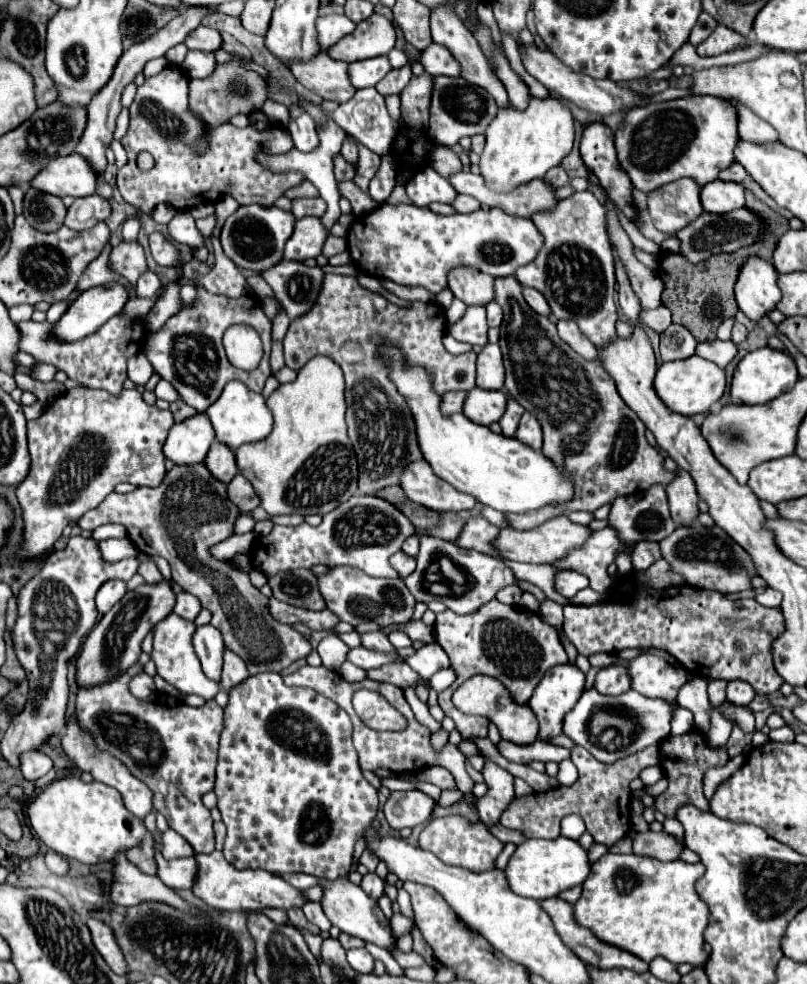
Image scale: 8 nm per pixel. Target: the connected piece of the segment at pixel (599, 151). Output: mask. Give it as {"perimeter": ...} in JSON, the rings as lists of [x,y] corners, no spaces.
{"perimeter":[[[602,122],[588,124],[580,138],[580,156],[598,176],[616,208],[620,208],[628,218],[634,218],[636,210],[632,206],[630,178],[622,174],[622,168],[618,168],[618,158],[614,156],[614,132]]]}

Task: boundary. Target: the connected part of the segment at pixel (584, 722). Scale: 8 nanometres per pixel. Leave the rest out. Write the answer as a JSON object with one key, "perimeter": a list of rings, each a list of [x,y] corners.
{"perimeter":[[[594,688],[586,690],[578,704],[564,716],[562,734],[584,746],[596,760],[612,764],[648,746],[658,746],[670,734],[672,706],[664,700],[646,698],[634,690],[620,696],[602,696]]]}

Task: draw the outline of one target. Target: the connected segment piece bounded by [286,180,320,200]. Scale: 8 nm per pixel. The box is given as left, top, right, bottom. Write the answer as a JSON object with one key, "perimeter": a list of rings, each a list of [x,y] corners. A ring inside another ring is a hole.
{"perimeter":[[[304,180],[302,186],[292,188],[290,192],[286,192],[286,198],[290,198],[290,200],[296,200],[296,198],[318,198],[318,196],[320,194],[318,194],[316,186],[312,182],[308,182],[308,180]]]}

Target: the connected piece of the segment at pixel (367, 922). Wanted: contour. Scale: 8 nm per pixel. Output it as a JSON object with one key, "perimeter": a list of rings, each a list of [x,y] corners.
{"perimeter":[[[318,878],[320,886],[322,886],[322,910],[328,916],[328,920],[332,922],[332,926],[338,926],[342,932],[356,936],[364,942],[372,942],[378,944],[382,948],[392,948],[396,946],[396,940],[392,938],[390,932],[390,922],[384,918],[382,910],[378,908],[378,902],[374,898],[370,898],[360,886],[352,884],[348,878],[336,878],[336,880],[328,880],[328,878]]]}

